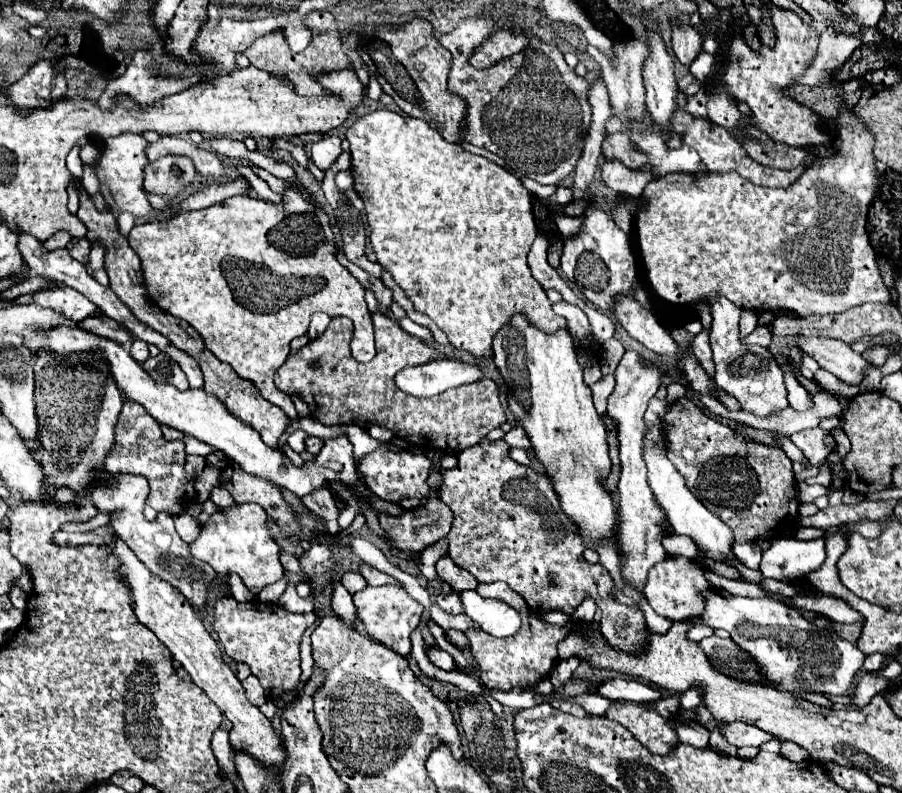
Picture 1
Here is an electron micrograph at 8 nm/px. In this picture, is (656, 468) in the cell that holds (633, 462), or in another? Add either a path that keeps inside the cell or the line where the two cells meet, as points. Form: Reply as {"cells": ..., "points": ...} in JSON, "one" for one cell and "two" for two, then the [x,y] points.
{"cells":"two","points":[[646,435],[643,438],[642,453],[647,467],[647,480],[651,490],[654,492],[655,498],[658,500],[659,506],[666,512],[668,521]]}

